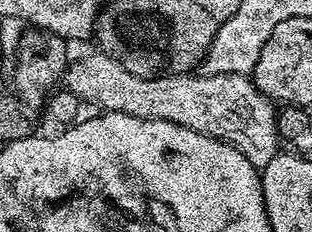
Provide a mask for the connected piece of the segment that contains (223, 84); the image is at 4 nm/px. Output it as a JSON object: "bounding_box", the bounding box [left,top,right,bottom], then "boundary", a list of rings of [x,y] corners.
{"bounding_box":[65,52,281,168],"boundary":[[[101,52],[87,54],[80,62],[72,61],[68,65],[65,75],[66,89],[70,90],[84,103],[92,102],[99,106],[100,111],[112,110],[129,116],[138,118],[148,118],[149,120],[163,120],[172,122],[178,126],[191,128],[193,132],[208,134],[211,138],[216,138],[221,142],[227,142],[237,149],[257,168],[262,168],[273,160],[276,154],[280,153],[279,139],[281,133],[277,121],[277,106],[270,98],[266,98],[262,92],[256,88],[254,81],[245,74],[169,74],[161,78],[142,78],[133,76],[133,72],[125,72],[117,60],[105,56]]]}

